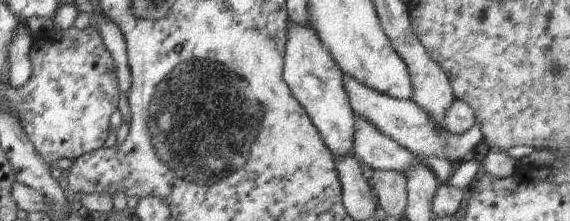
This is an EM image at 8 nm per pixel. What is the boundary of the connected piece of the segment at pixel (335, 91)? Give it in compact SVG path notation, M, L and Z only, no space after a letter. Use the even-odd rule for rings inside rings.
M289 19L286 27L286 44L284 45L283 81L289 86L293 97L305 108L313 125L319 130L325 145L334 157L352 153L354 128L354 111L350 106L343 81L343 73L336 65L334 57L325 49L321 40L315 35L311 26L304 26Z

